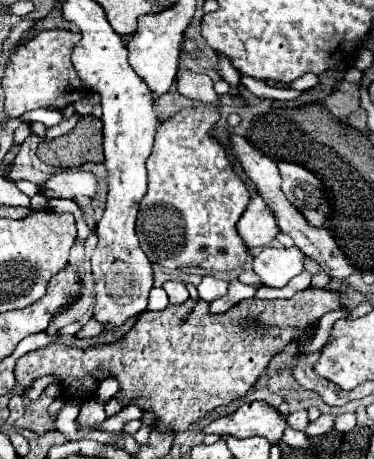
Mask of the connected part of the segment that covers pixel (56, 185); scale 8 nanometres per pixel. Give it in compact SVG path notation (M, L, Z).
M59 172L49 176L39 184L45 198L75 198L75 196L95 196L97 180L91 172Z

